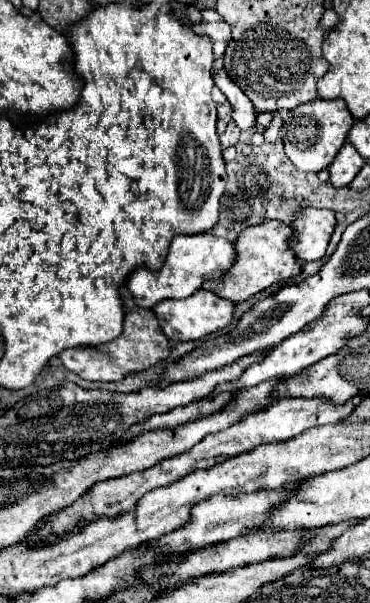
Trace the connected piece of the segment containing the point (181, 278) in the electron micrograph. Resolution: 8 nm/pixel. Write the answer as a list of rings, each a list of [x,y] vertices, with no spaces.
[[[211,232],[195,234],[195,236],[177,236],[177,238],[173,238],[173,244],[169,248],[163,268],[159,272],[139,268],[127,278],[127,286],[129,286],[137,306],[141,306],[141,308],[153,308],[155,304],[159,304],[161,300],[167,300],[167,298],[175,298],[175,300],[187,298],[187,296],[195,294],[197,290],[201,290],[205,280],[221,278],[227,272],[227,268],[231,268],[235,264],[235,254],[237,252],[235,252],[233,242],[229,242],[225,238],[217,238]]]

